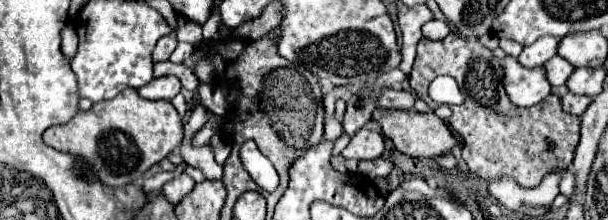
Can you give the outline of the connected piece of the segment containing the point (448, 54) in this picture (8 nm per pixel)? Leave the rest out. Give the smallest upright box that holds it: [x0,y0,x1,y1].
[408,35,580,187]

